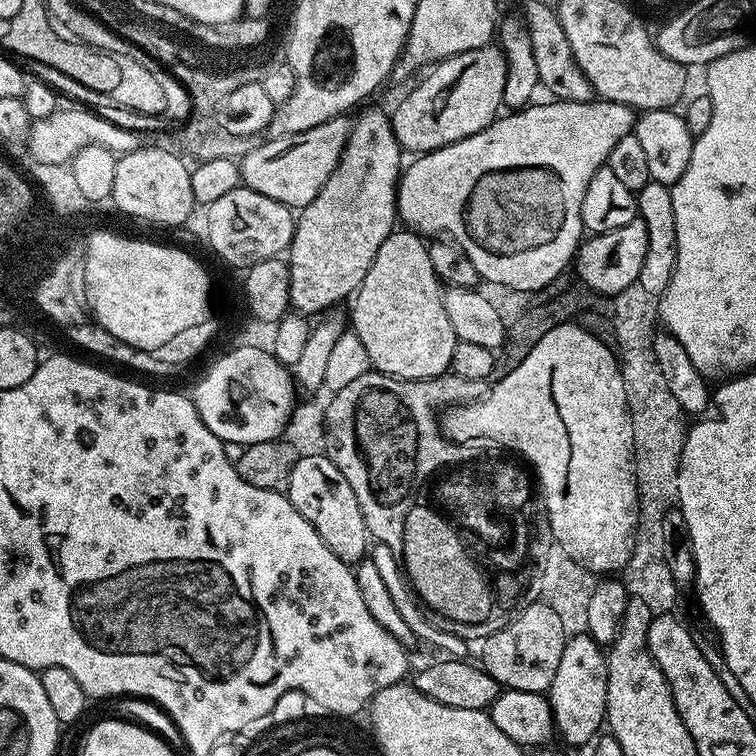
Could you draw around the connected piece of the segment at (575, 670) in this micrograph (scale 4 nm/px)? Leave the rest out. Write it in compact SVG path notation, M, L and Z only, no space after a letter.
M569 635L564 641L554 682L546 693L548 705L552 708L552 721L556 723L556 732L566 743L584 744L587 740L595 741L598 733L605 727L607 681L608 662L605 649L594 642L590 635Z

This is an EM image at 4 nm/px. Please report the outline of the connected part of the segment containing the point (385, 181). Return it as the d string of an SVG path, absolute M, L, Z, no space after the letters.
M365 107L360 117L352 120L352 129L350 130L350 138L346 142L346 146L342 150L342 158L338 162L338 166L334 170L334 174L330 174L330 178L326 178L326 186L322 186L322 190L318 190L318 198L314 198L314 202L310 202L305 208L299 209L298 215L295 217L296 233L292 236L292 244L288 247L286 259L288 269L290 270L290 298L289 305L297 313L300 314L324 314L335 306L339 300L347 301L349 297L359 288L362 278L366 278L366 270L370 270L370 262L374 262L374 254L378 254L378 250L382 247L382 242L386 242L386 238L391 234L398 224L396 215L396 187L400 185L400 174L402 171L402 163L400 164L400 156L402 157L402 149L398 141L394 138L394 130L392 129L392 121L387 111L383 112L380 108Z

